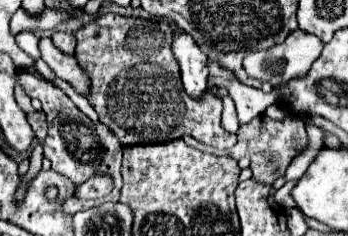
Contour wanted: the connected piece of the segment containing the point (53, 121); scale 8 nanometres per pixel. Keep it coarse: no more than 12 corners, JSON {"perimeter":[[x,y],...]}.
{"perimeter":[[18,76],[42,102],[44,156],[76,186],[106,174],[101,199],[68,198],[65,214],[116,202],[122,144],[54,84]]}

